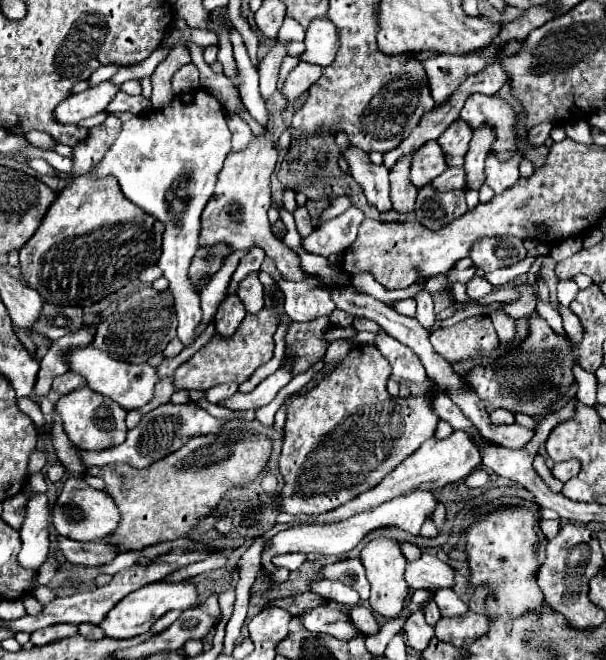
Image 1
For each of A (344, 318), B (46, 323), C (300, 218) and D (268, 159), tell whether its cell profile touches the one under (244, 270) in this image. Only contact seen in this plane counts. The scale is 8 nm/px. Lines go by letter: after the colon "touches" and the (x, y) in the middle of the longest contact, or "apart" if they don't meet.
A: apart
B: apart
C: apart
D: touches (259, 248)

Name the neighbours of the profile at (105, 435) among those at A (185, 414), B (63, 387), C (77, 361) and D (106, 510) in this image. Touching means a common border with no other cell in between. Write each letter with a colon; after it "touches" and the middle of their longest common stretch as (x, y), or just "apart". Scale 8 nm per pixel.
A: touches (107, 447)
B: touches (74, 390)
C: touches (108, 397)
D: touches (64, 429)

